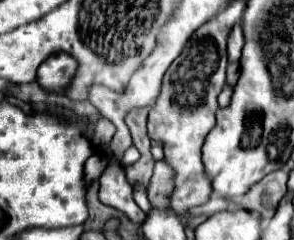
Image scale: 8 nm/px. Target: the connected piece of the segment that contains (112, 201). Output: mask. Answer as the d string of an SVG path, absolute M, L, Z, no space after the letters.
M107 164L99 178L99 200L115 210L127 214L133 224L145 220L145 212L133 202L131 184L125 178L125 168L121 164Z

